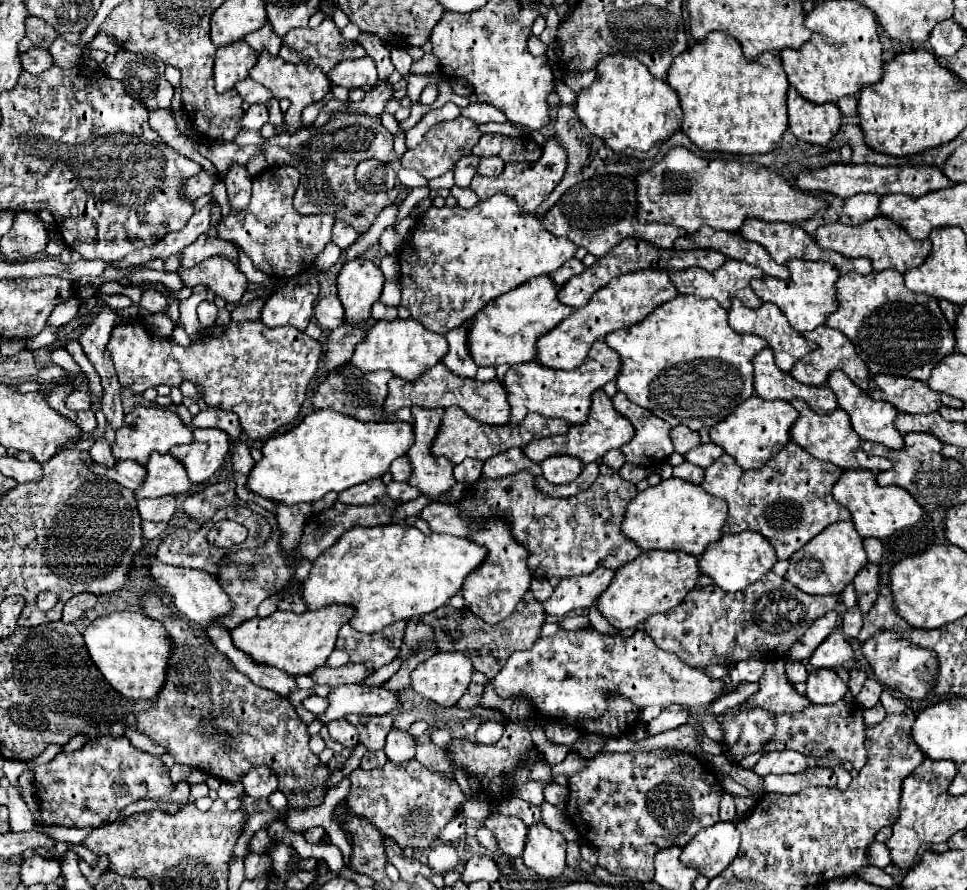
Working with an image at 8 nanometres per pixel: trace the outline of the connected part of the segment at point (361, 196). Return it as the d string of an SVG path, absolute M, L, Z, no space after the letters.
M337 112L317 132L303 128L297 134L283 132L271 140L263 140L259 132L241 130L233 140L203 138L199 142L199 154L211 160L221 176L229 170L229 164L247 164L247 160L257 152L263 152L271 166L295 166L301 172L301 182L295 192L293 206L303 216L333 212L337 218L349 222L359 234L365 234L377 214L397 198L397 190L369 194L355 180L355 168L359 160L397 160L393 150L393 136L381 124L381 116Z

